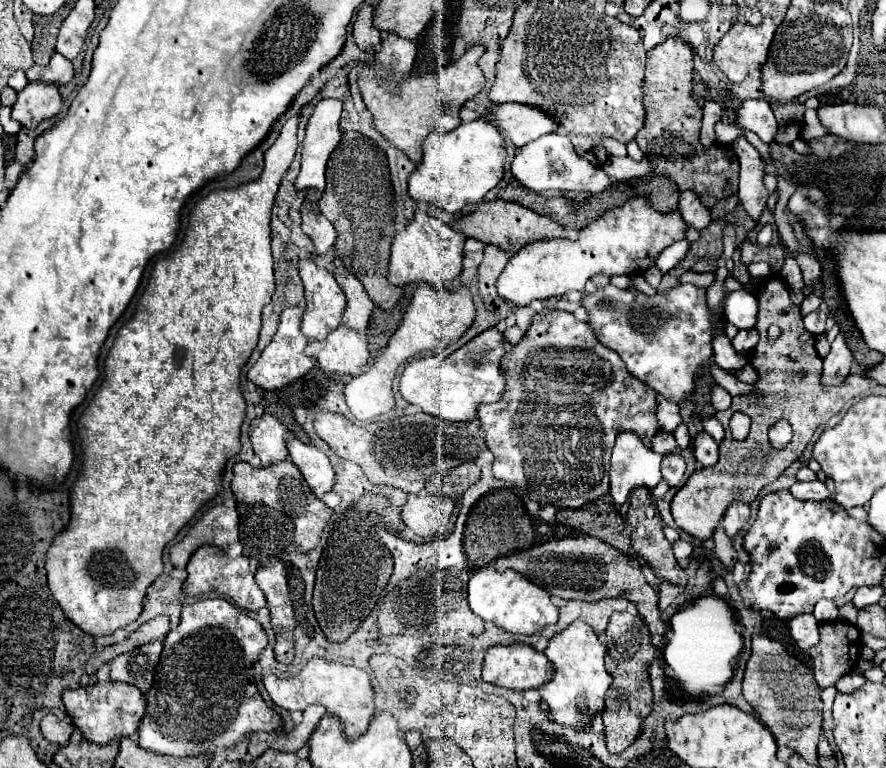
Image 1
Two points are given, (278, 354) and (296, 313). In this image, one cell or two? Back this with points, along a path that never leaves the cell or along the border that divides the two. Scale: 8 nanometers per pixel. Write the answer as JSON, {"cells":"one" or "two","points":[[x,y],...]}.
{"cells":"one","points":[[285,331]]}

